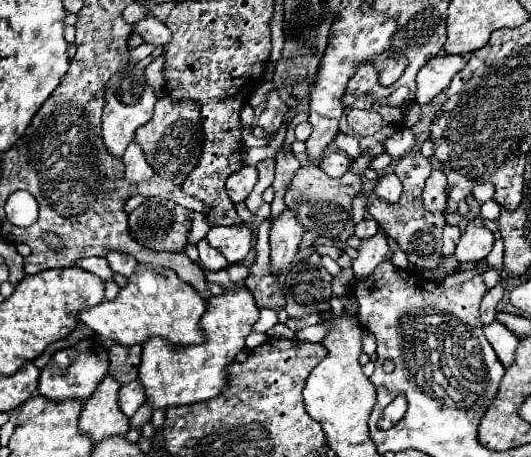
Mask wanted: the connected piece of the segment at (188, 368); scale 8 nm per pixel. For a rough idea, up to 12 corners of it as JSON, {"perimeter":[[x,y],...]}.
{"perimeter":[[246,285],[206,301],[204,341],[142,345],[138,379],[152,409],[200,403],[258,321]]}

